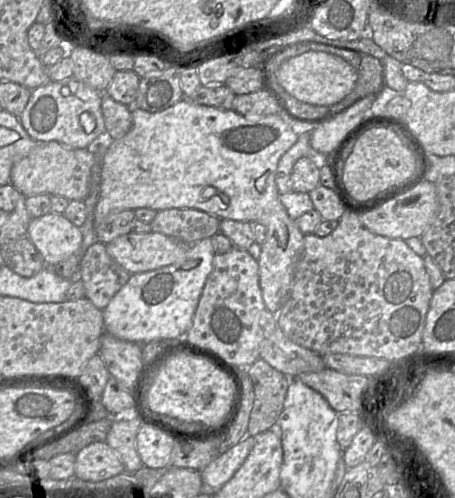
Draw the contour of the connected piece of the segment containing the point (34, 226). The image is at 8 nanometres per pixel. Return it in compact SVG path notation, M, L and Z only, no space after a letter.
M54 213L32 218L26 235L42 255L46 267L53 267L73 254L82 253L83 234L80 227L70 222L63 213Z

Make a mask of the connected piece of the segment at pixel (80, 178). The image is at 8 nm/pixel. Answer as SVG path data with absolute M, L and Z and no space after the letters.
M57 141L38 142L13 165L10 184L26 197L46 194L84 201L90 191L90 176L96 159L97 156L87 148L67 147Z

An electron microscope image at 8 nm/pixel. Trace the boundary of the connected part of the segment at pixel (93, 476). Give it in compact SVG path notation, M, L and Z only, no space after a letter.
M93 442L76 455L75 476L98 482L125 471L119 455L106 442Z

